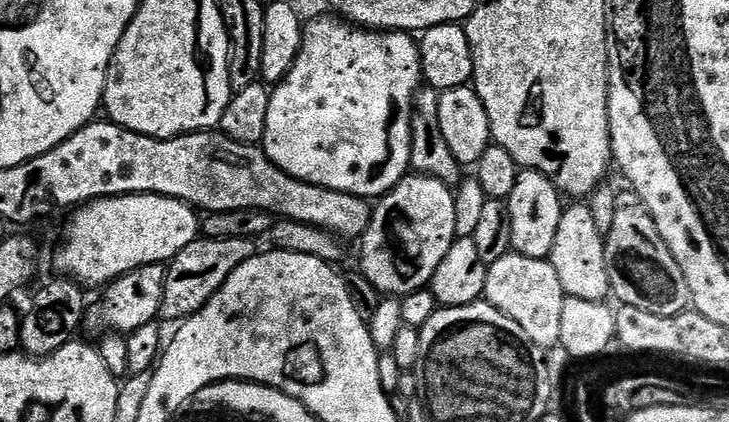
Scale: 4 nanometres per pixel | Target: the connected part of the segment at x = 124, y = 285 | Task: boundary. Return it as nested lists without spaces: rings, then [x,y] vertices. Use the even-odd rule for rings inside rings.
[[[144,264],[124,276],[119,276],[103,289],[97,304],[89,303],[84,313],[83,331],[95,338],[103,338],[109,334],[127,334],[138,330],[138,326],[146,326],[157,319],[162,306],[162,290],[164,289],[163,264]]]

